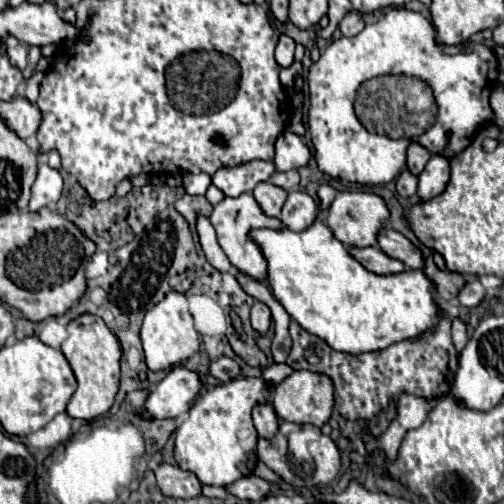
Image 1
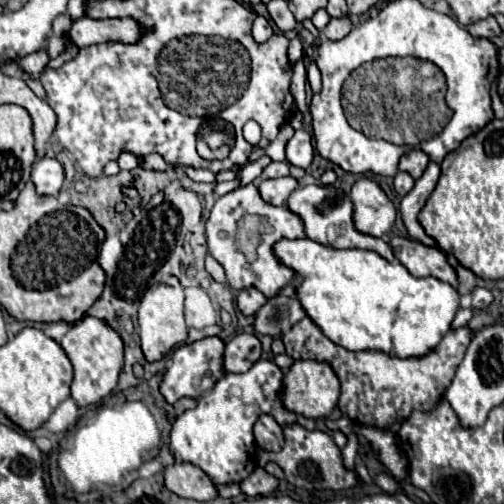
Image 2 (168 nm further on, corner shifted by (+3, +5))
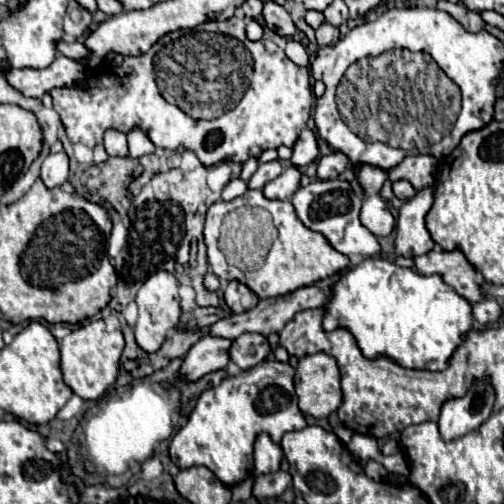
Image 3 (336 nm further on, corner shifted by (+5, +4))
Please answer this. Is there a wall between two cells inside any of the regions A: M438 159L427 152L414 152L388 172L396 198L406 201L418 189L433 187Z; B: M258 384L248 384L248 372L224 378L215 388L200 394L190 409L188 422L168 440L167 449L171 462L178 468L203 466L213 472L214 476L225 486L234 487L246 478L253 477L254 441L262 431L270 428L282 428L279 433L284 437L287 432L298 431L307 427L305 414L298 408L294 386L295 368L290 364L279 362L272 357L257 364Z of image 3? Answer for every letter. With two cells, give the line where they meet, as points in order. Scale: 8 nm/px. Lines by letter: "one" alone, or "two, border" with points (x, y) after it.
A: two, border (392, 183), (398, 179), (405, 179), (416, 190)
B: one

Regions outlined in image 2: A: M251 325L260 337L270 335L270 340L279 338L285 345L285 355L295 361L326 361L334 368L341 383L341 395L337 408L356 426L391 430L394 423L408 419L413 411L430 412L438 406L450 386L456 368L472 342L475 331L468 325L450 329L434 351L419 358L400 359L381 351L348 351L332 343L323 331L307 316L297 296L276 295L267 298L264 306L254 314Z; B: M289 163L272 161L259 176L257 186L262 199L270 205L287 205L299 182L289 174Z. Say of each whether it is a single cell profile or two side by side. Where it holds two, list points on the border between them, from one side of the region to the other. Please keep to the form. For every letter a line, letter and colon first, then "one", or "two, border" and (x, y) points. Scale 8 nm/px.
A: two, border (307, 316), (298, 320), (280, 338)
B: two, border (288, 174), (273, 178), (259, 180)

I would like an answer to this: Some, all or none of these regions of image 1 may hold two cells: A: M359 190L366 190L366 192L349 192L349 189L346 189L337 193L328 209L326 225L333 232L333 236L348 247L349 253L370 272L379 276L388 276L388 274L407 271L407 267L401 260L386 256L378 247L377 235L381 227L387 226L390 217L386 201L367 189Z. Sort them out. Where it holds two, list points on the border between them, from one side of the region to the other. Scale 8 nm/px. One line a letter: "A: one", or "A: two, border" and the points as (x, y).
A: two, border (348, 247), (366, 247), (368, 245), (377, 247)

